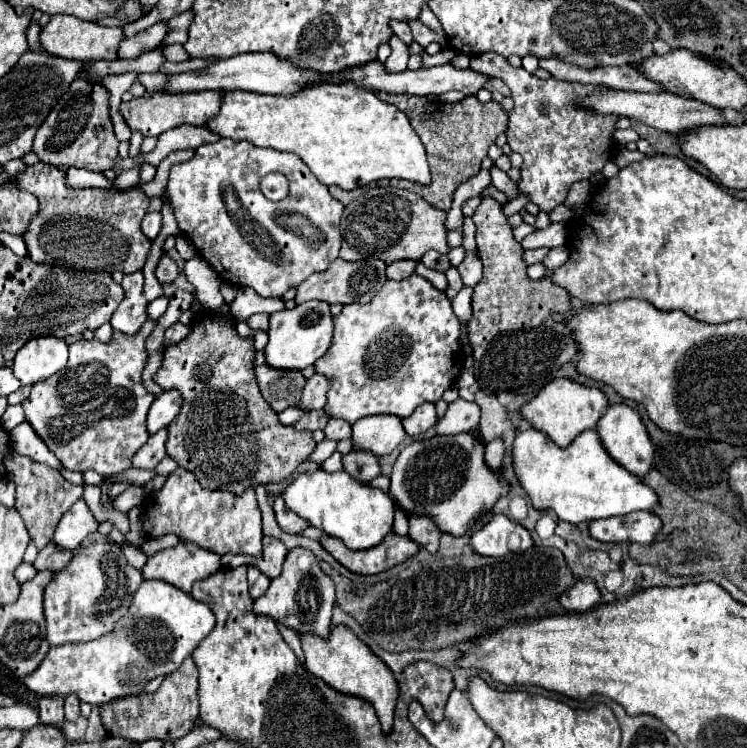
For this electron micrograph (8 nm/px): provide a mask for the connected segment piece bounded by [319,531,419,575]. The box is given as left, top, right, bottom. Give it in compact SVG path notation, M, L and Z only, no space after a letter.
M393 531L377 547L369 551L349 551L339 539L333 539L329 535L323 535L319 541L341 565L345 565L349 571L359 575L373 575L373 573L387 571L407 561L419 551L413 539L407 539Z

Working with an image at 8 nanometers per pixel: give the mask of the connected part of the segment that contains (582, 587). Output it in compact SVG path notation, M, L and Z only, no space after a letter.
M579 579L575 587L571 587L567 593L559 597L561 607L571 613L587 613L589 609L595 609L599 601L601 593L597 591L597 585L589 579Z

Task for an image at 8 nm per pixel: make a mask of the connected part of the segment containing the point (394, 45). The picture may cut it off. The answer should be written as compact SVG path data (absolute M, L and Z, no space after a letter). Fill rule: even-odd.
M393 37L389 45L391 45L391 55L385 61L385 69L391 71L391 73L405 71L407 69L407 61L409 61L409 49L407 49L407 45L399 37Z

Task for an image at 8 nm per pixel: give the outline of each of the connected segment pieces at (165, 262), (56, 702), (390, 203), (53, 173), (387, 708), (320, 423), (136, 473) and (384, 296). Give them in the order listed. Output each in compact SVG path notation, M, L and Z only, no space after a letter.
M165 255L165 257L161 257L155 275L157 275L157 279L159 279L161 283L171 283L171 281L179 275L179 267L177 267L177 263L175 263L173 259L169 259L169 257Z
M37 699L37 703L41 723L63 727L63 699Z
M377 187L363 193L351 205L345 207L341 219L341 253L345 261L361 261L365 257L377 257L387 265L401 259L419 261L427 251L435 249L441 255L449 253L447 245L447 211L431 207L421 195L397 187Z
M35 163L27 167L27 171L17 177L17 181L19 181L17 187L31 191L41 205L37 219L31 221L29 231L23 235L29 257L35 263L45 263L55 267L73 267L73 269L85 269L85 271L105 271L105 273L113 273L117 269L121 269L123 273L133 273L143 269L153 241L145 237L141 231L141 219L147 213L149 197L139 187L127 189L115 195L107 193L107 189L71 189L65 185L65 171L45 163Z
M333 625L329 631L329 639L317 639L317 635L299 635L299 639L305 653L305 667L337 691L347 695L359 695L369 701L377 711L381 727L389 731L399 687L391 669L369 649L369 645L365 645L347 625Z
M311 411L307 413L305 417L301 417L295 425L297 429L309 429L309 431L317 431L317 429L323 429L325 423L329 421L329 415L325 415L325 411Z
M127 469L119 475L113 475L113 481L131 481L133 485L145 485L151 477L155 477L153 471L141 471L141 469Z
M411 275L409 279L403 279L403 281L387 281L385 287L371 299L371 303L367 305L361 305L361 303L351 303L351 305L345 305L341 315L335 317L335 335L333 335L333 343L329 347L329 351L317 359L315 363L315 369L317 373L333 379L333 387L329 389L327 393L327 405L325 405L325 411L331 415L331 417L339 417L339 419L345 419L349 423L355 423L357 419L361 417L367 417L367 415L377 415L377 413L391 413L391 415L397 415L401 419L409 417L421 403L429 401L429 403L437 403L443 395L445 389L449 389L457 375L461 373L461 361L457 361L457 355L459 355L459 319L455 317L453 309L451 309L451 303L447 301L445 293L435 289L427 279L423 279L421 275Z

